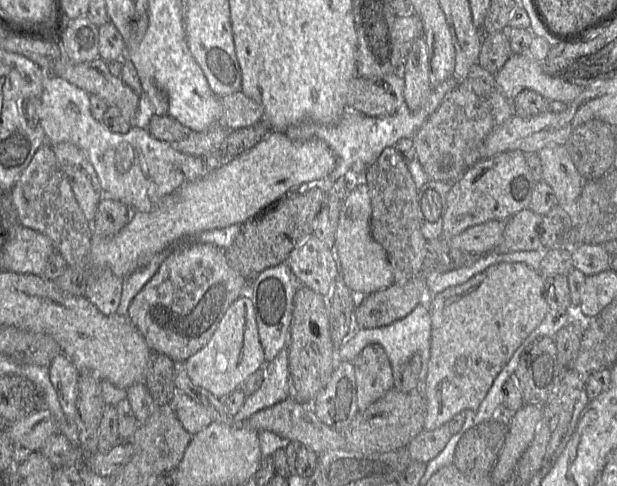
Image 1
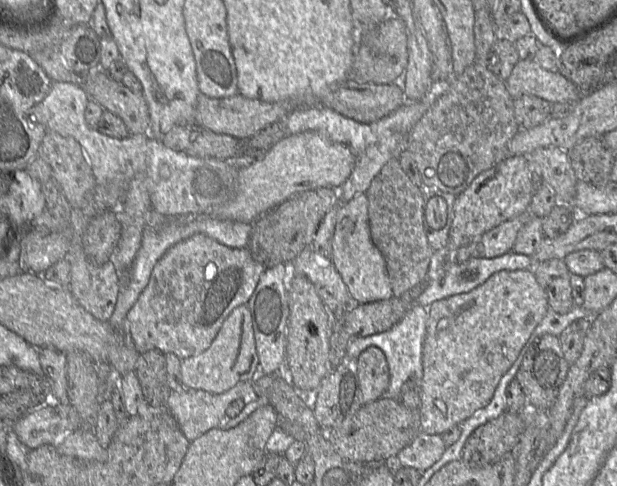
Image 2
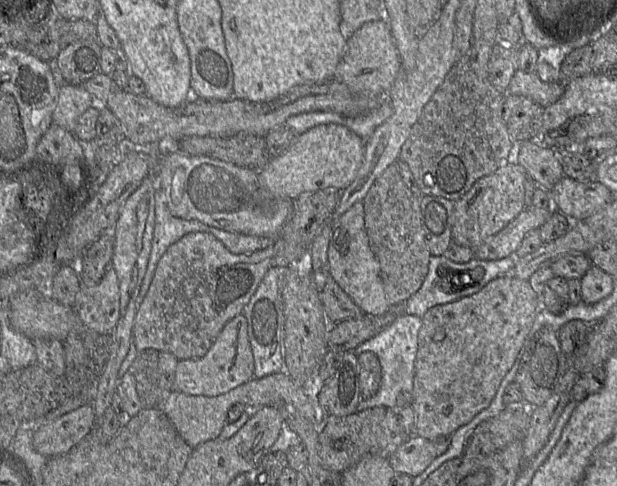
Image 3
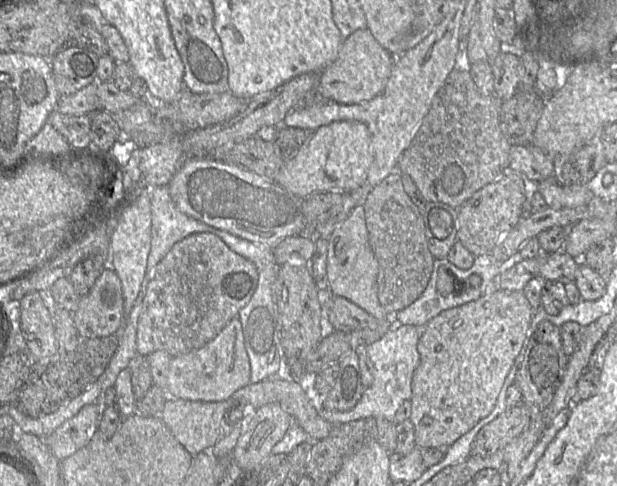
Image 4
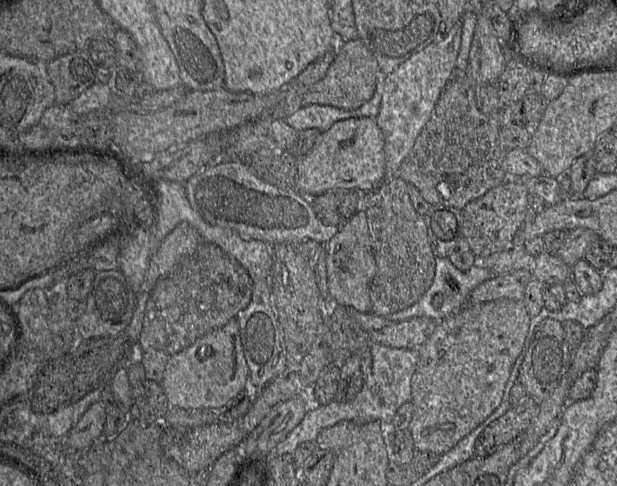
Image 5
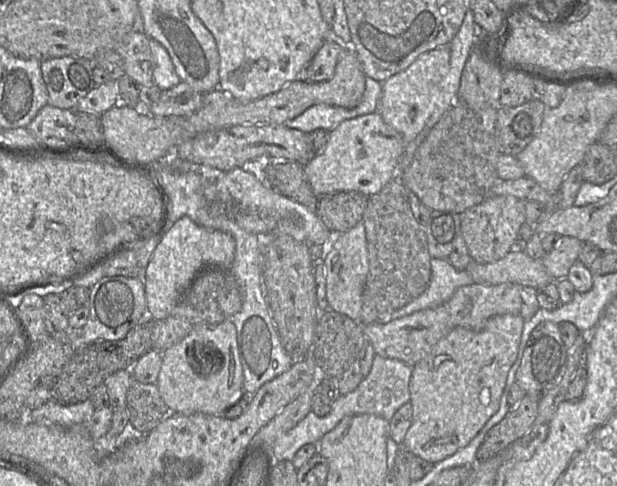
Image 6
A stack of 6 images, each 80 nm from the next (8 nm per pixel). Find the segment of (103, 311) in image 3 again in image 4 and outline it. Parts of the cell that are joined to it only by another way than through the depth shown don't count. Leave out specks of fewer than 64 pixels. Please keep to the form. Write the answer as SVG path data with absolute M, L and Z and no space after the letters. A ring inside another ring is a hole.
M106 266L89 293L81 296L74 323L82 340L114 335L124 322L124 296L117 273Z

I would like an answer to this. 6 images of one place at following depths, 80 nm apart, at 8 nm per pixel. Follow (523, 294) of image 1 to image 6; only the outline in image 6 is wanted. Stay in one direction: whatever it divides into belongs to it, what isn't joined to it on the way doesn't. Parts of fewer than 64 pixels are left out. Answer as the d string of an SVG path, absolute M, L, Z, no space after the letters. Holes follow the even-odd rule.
M501 314L488 319L477 331L456 327L412 367L412 423L402 442L405 449L436 464L469 444L500 407L524 322L520 314Z

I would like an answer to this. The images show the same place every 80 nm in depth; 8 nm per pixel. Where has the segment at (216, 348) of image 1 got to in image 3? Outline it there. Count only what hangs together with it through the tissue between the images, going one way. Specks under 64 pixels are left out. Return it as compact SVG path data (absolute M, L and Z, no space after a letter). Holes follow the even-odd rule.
M240 313L226 323L203 357L178 361L174 389L188 395L213 397L249 381L253 375L254 357L247 334L247 320Z

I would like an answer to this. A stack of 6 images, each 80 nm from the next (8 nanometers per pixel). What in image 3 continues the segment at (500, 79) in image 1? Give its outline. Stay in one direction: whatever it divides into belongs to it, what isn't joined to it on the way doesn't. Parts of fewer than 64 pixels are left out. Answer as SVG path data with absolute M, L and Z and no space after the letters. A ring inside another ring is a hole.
M518 69L510 80L507 93L522 95L542 107L547 107L561 98L565 86L559 82L544 82L537 73L527 73Z

